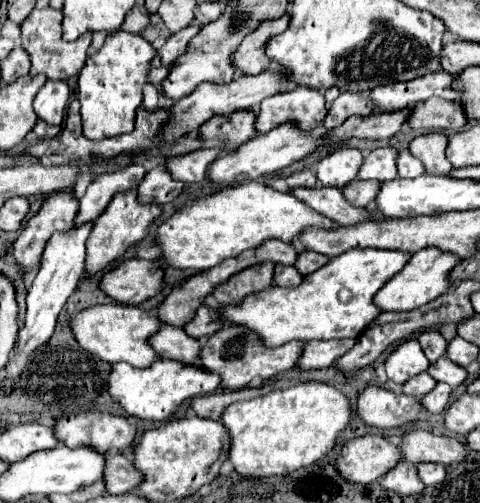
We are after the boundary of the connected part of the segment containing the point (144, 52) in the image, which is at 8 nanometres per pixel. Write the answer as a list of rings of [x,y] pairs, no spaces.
[[[114,32],[106,36],[104,46],[86,60],[78,80],[78,100],[82,104],[84,136],[90,140],[104,140],[116,134],[132,132],[136,110],[142,104],[142,88],[148,82],[150,62],[156,50],[148,40],[130,32]]]

